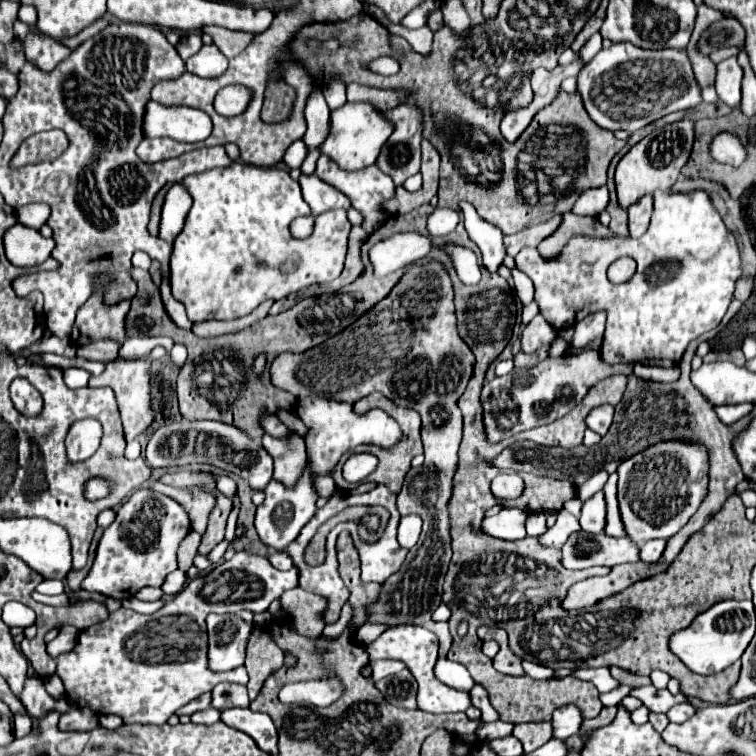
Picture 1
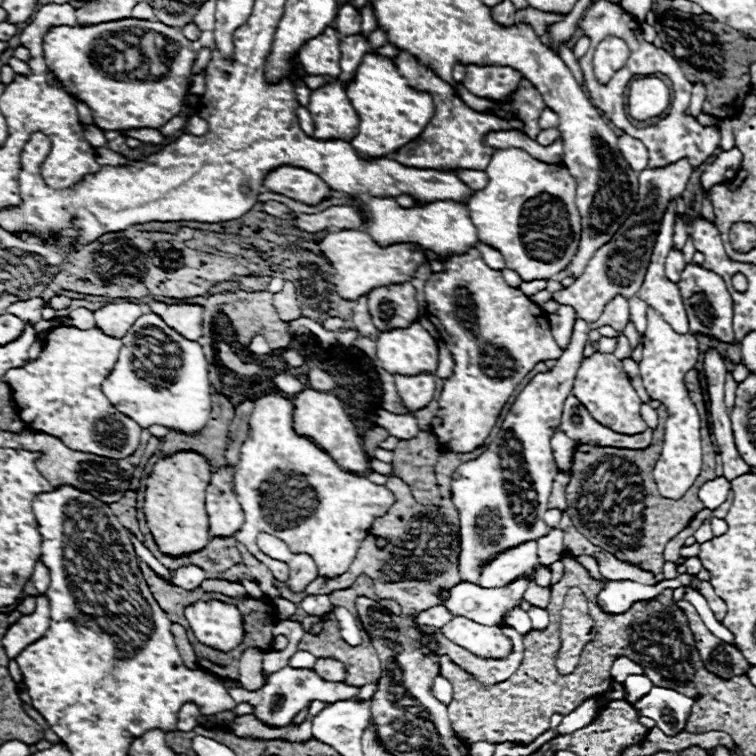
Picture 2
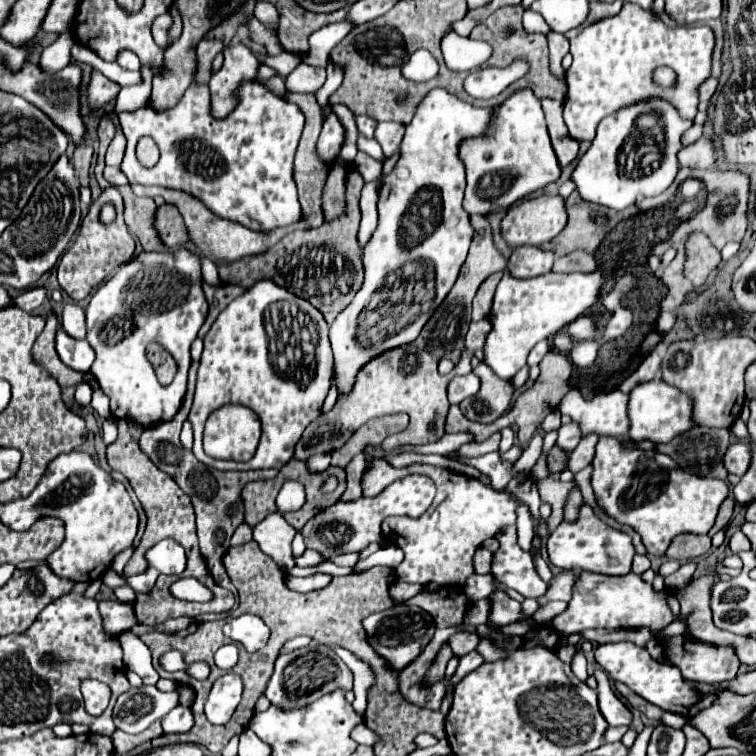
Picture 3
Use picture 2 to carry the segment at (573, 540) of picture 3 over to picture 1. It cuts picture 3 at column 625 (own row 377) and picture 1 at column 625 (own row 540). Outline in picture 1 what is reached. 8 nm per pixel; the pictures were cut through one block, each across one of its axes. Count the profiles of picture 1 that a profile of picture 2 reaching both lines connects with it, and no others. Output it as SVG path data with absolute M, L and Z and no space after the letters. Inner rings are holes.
M668 440L662 444L654 444L640 454L634 454L632 458L624 460L618 466L618 502L622 520L628 532L628 538L642 544L646 540L654 538L670 538L674 536L698 510L698 504L706 498L708 488L708 452L704 444L698 442L686 442L686 440Z

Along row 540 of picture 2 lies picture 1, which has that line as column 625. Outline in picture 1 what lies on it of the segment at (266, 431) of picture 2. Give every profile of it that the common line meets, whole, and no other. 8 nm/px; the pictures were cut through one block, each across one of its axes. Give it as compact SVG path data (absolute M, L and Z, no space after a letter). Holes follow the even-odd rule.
M658 190L654 194L654 214L650 228L638 240L576 236L574 240L568 242L562 256L556 256L554 260L544 260L542 256L538 256L536 248L522 248L522 252L516 256L516 264L532 280L536 288L534 300L538 302L542 316L554 328L572 326L580 322L584 316L602 308L608 314L604 342L600 350L602 358L608 364L640 362L662 368L678 366L688 344L720 324L720 320L726 314L726 308L734 298L736 282L742 278L742 260L736 238L722 222L708 192L704 190L692 192ZM622 256L630 256L638 262L636 274L630 280L630 284L612 284L606 278L606 270L614 260Z

